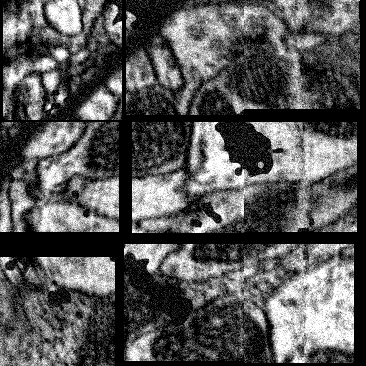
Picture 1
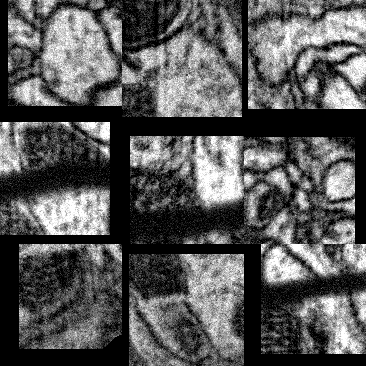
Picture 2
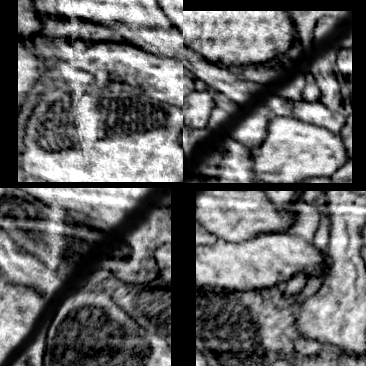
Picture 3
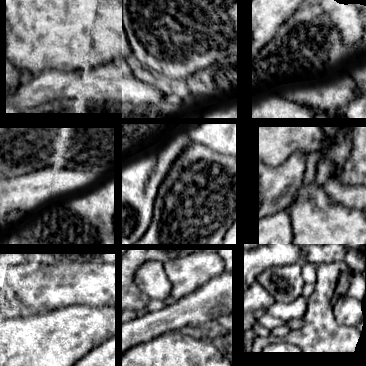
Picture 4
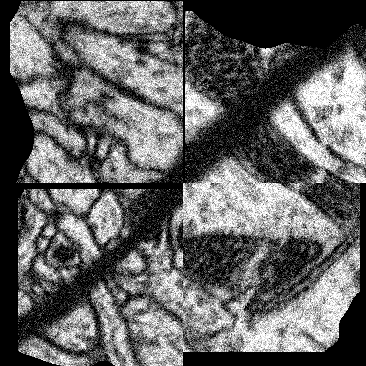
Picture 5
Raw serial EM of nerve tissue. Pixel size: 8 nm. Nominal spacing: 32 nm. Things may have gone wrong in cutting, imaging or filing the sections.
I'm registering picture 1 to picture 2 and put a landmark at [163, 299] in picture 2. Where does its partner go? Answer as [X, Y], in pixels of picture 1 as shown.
[300, 205]

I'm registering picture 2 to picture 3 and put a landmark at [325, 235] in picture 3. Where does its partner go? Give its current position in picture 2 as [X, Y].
[337, 48]

